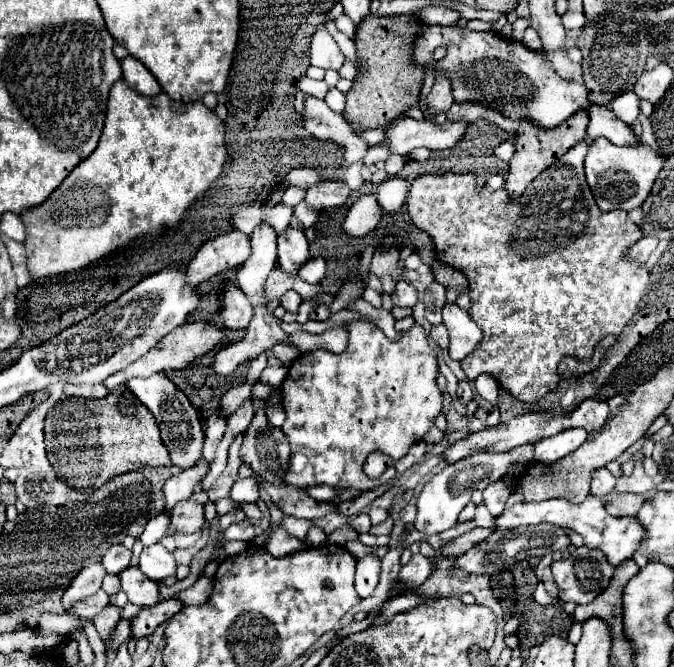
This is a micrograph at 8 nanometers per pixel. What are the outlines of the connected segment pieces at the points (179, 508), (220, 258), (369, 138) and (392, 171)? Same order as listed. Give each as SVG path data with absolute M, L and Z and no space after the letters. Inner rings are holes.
M181 500L171 514L171 526L175 528L175 532L183 532L183 534L193 534L199 532L201 526L205 522L203 516L203 504L199 502L191 502L191 500Z
M239 230L221 234L215 240L205 242L197 250L195 258L187 264L185 280L187 284L197 286L203 280L209 280L211 276L217 276L221 272L227 272L229 268L239 266L243 260L249 258L249 254L249 236L245 236Z
M382 128L365 130L359 133L359 136L369 144L369 146L376 146L383 140L384 132Z
M391 154L391 156L387 158L387 162L385 162L385 172L387 172L389 176L395 176L395 174L403 168L403 164L405 164L405 156Z

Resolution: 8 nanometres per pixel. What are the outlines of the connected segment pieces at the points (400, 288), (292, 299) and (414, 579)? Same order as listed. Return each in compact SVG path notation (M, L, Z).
M397 282L395 292L391 294L393 306L413 306L417 302L417 290L411 288L407 282Z
M287 290L287 292L281 296L281 306L283 306L287 312L291 312L291 314L297 314L299 304L301 304L301 296L299 296L295 290Z
M415 554L409 564L405 564L399 572L399 582L405 586L419 586L425 582L425 578L431 574L431 558L423 554Z

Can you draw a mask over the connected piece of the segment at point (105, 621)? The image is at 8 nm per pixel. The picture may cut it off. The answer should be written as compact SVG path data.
M107 606L103 612L99 612L93 618L93 624L95 624L95 628L105 644L111 640L111 634L113 634L119 620L121 620L121 610L117 606Z

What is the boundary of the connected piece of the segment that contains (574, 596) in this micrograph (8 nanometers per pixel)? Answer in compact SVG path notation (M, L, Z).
M579 546L571 556L555 560L551 572L559 588L559 600L587 604L607 588L615 566L607 564L597 548Z

